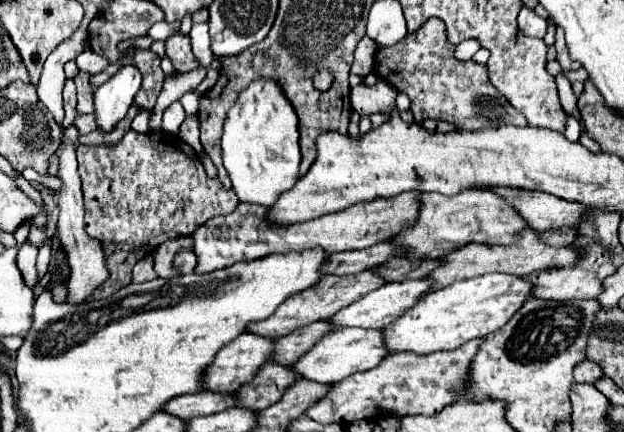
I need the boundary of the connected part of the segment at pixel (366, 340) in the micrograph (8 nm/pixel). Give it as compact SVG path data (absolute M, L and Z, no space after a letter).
M341 328L341 330L333 330L327 336L323 336L305 356L301 356L293 364L293 370L301 378L309 378L321 384L337 384L355 372L375 368L387 356L391 354L389 350L385 350L385 334L381 334L381 328L379 330Z

